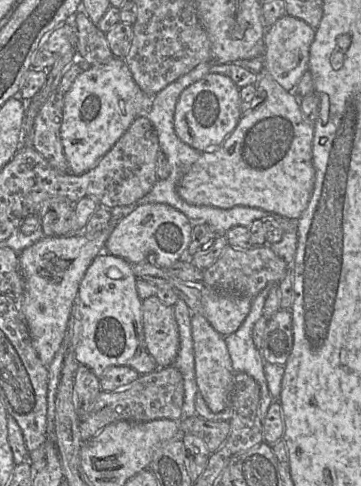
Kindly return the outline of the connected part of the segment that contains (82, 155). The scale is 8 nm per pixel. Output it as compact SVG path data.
M113 57L106 64L84 69L64 93L60 135L69 172L80 175L94 168L131 123L139 115L145 116L143 100L144 92L135 83L124 59Z

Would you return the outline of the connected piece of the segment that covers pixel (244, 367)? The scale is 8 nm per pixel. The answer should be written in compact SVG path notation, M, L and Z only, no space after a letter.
M264 290L252 299L250 311L242 325L234 333L224 336L235 373L251 376L260 389L258 417L265 418L274 399L268 389L264 372L264 360L254 344L252 330L255 322L262 316L267 291Z

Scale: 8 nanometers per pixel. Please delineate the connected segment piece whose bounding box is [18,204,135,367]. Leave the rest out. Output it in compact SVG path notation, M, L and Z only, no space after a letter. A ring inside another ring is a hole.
M129 204L110 209L108 225L95 235L44 236L18 253L25 289L22 311L32 345L44 366L49 366L62 343L72 304L86 270L94 258L104 251L105 243L116 224L134 208L135 204Z

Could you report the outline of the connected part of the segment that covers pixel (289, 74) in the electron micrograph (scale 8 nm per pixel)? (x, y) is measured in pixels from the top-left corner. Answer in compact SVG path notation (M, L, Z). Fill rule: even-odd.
M288 14L266 28L264 73L271 76L285 90L293 92L301 77L308 71L310 47L315 38L315 29L304 20Z

